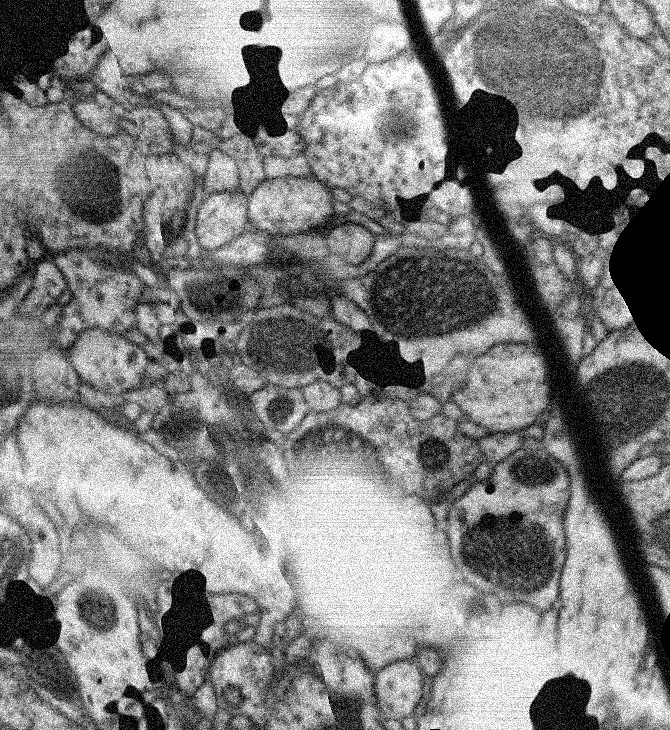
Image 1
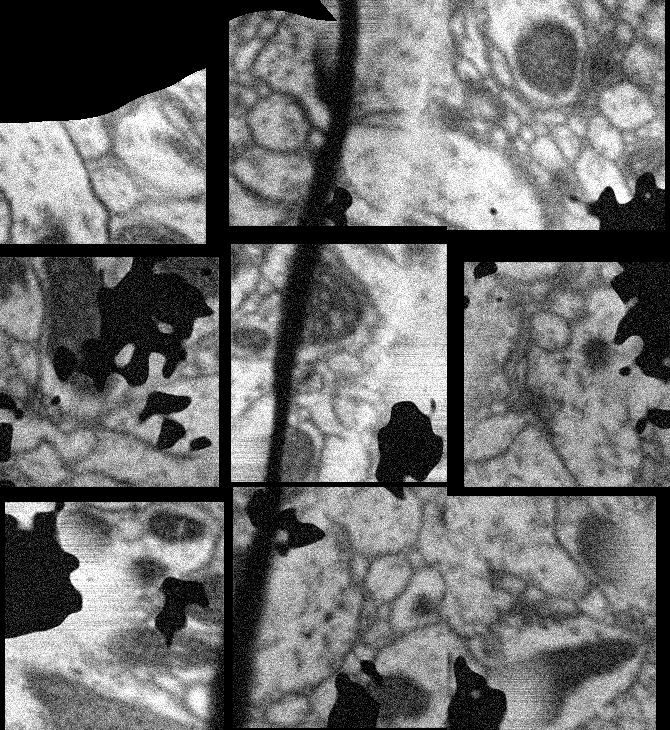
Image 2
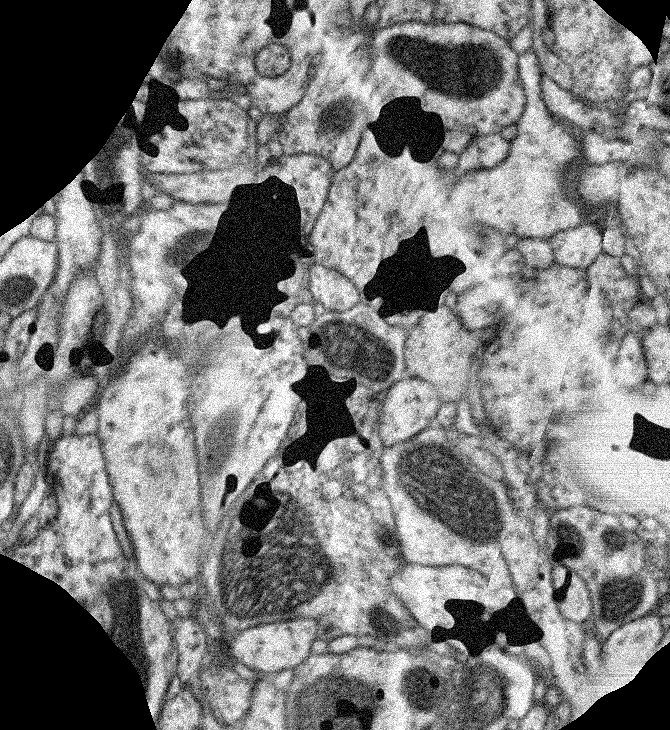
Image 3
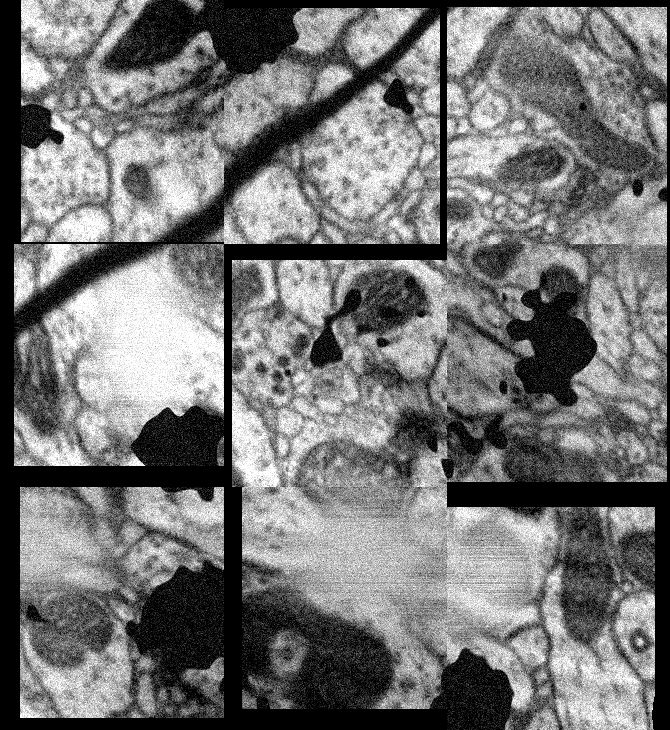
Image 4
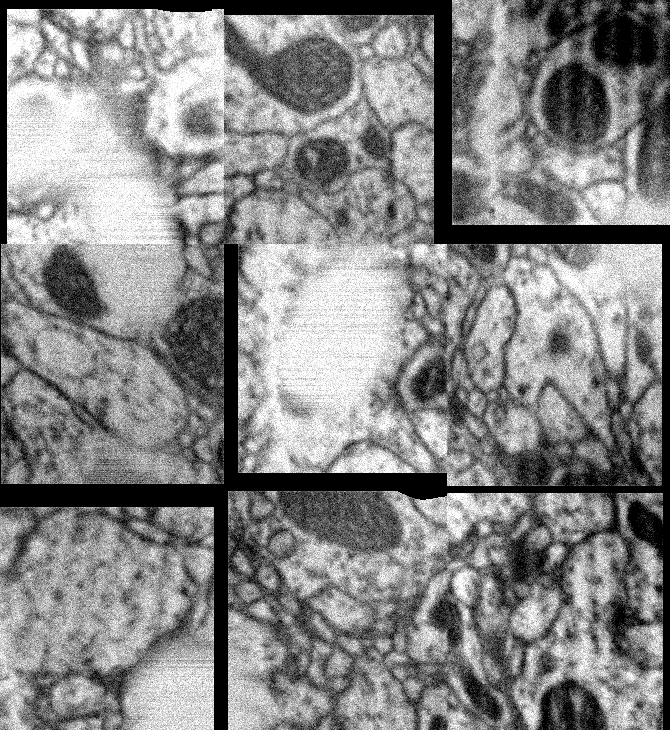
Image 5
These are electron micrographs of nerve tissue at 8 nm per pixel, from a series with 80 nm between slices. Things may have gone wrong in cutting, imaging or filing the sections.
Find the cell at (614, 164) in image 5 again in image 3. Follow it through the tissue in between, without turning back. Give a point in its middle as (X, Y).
(262, 727)

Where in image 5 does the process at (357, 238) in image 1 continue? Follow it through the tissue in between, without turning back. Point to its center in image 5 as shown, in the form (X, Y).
(414, 156)

